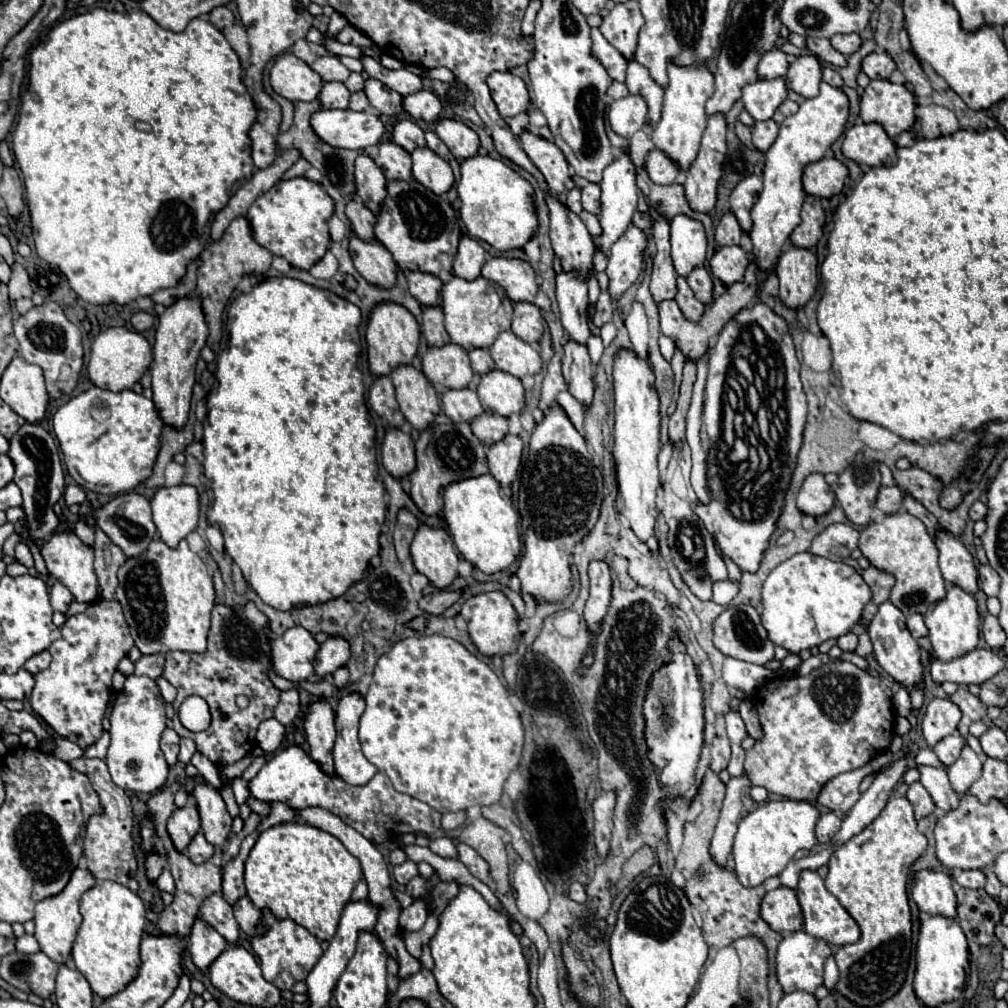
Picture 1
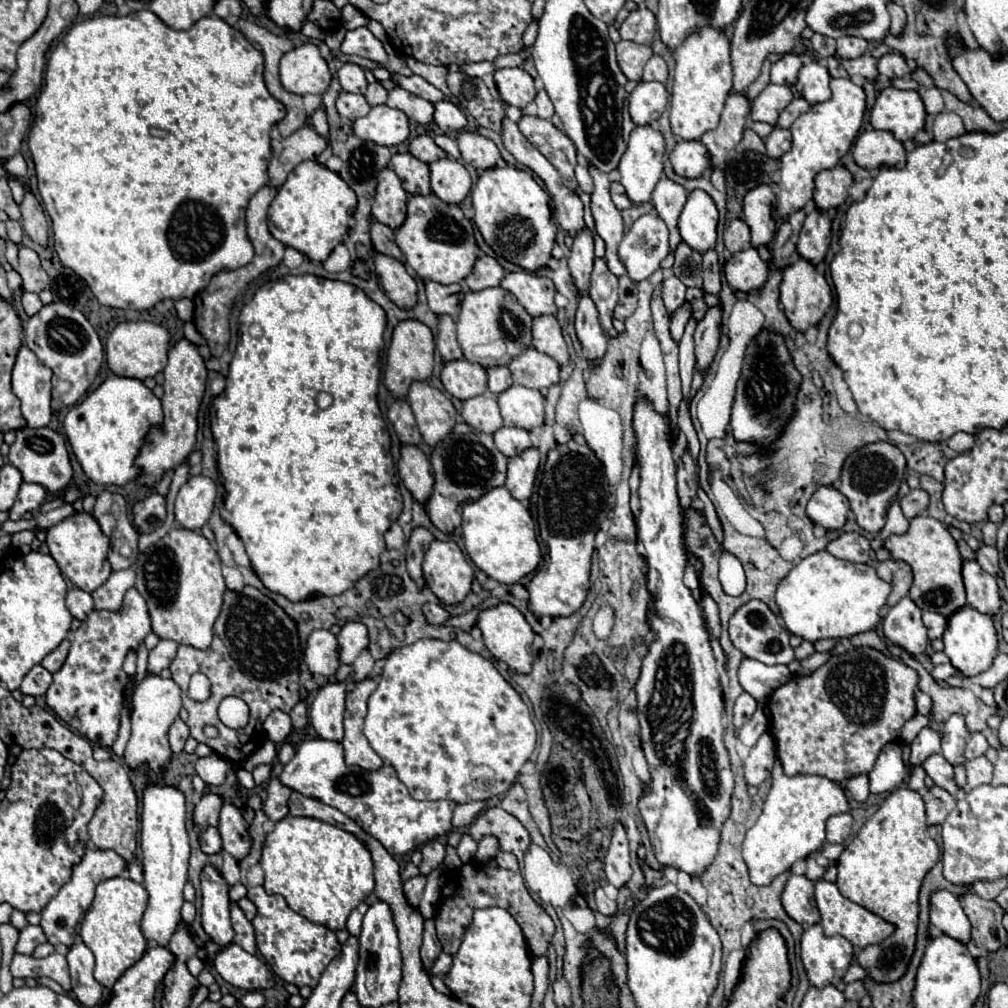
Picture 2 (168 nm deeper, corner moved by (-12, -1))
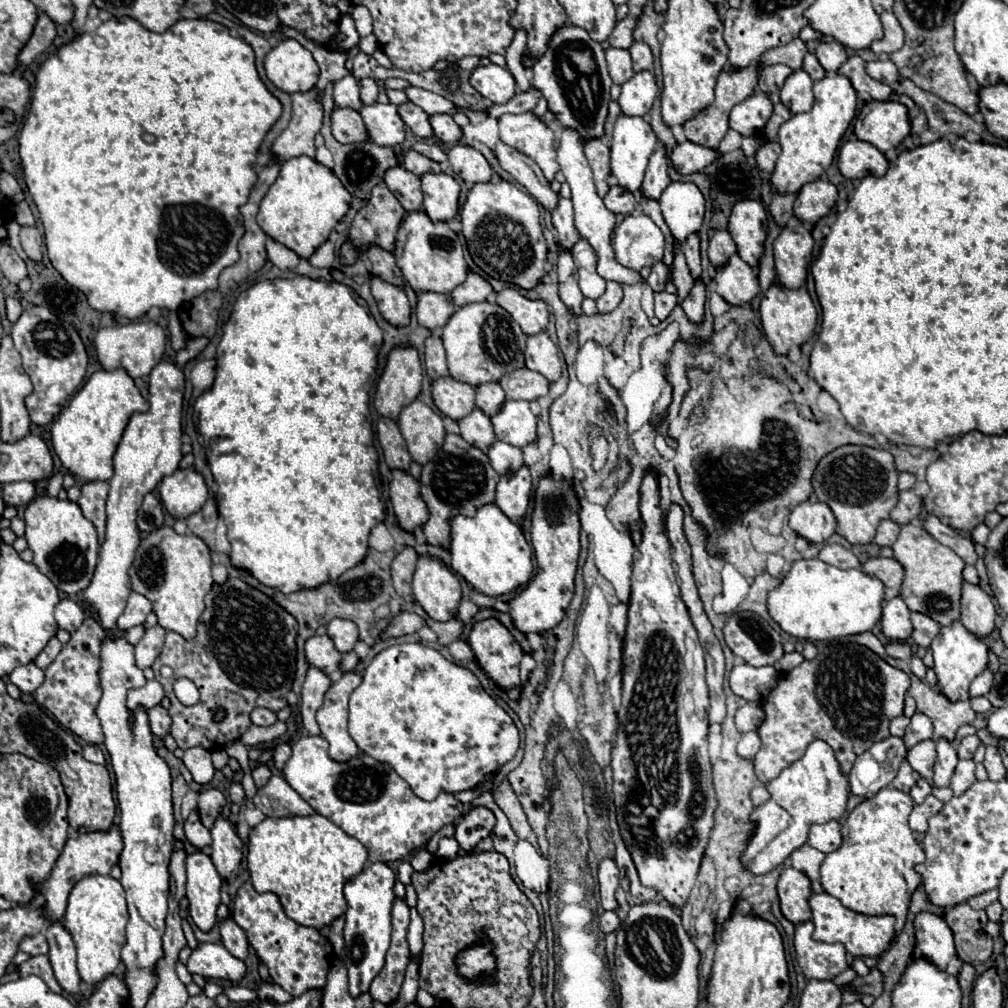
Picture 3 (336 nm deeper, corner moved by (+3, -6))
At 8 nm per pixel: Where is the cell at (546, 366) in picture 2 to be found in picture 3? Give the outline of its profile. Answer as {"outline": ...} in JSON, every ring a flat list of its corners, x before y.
{"outline":[[518,368,516,372,508,372,500,380,500,386,506,392,506,398,512,400,536,400,548,394,548,380,540,376,540,372,532,372,530,368]]}

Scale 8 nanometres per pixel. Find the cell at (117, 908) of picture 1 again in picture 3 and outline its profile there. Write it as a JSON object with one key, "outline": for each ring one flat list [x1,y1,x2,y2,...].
{"outline":[[92,874,82,878,72,888,62,924,64,928,68,928,68,932,74,938,74,944,78,950,78,972,86,984,94,986,118,968,120,952,126,942,124,938,126,922,128,922,126,894,122,884,112,876]]}

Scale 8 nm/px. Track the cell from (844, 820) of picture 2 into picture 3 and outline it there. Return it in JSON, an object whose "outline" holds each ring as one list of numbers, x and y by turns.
{"outline":[[830,820,826,824,814,824,808,834,808,844,824,854,834,852,842,842,840,836,840,824,836,820]]}

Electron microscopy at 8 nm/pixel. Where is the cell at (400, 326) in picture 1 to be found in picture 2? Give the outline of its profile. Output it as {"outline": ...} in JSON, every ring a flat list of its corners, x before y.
{"outline":[[407,319,395,327,389,355,387,355,385,379,383,379,383,383,391,391,393,399,407,399,407,393,409,393,409,387,413,381,427,381,431,377,433,353,435,353,435,341,433,341,433,333,427,325]]}

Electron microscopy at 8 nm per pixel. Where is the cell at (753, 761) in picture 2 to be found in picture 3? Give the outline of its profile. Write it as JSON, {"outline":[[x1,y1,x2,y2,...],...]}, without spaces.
{"outline":[[746,732,742,736,738,748,736,748,738,756,744,758,744,760,754,760,754,756,756,756,758,750,760,750,760,738,758,738,756,732]]}

